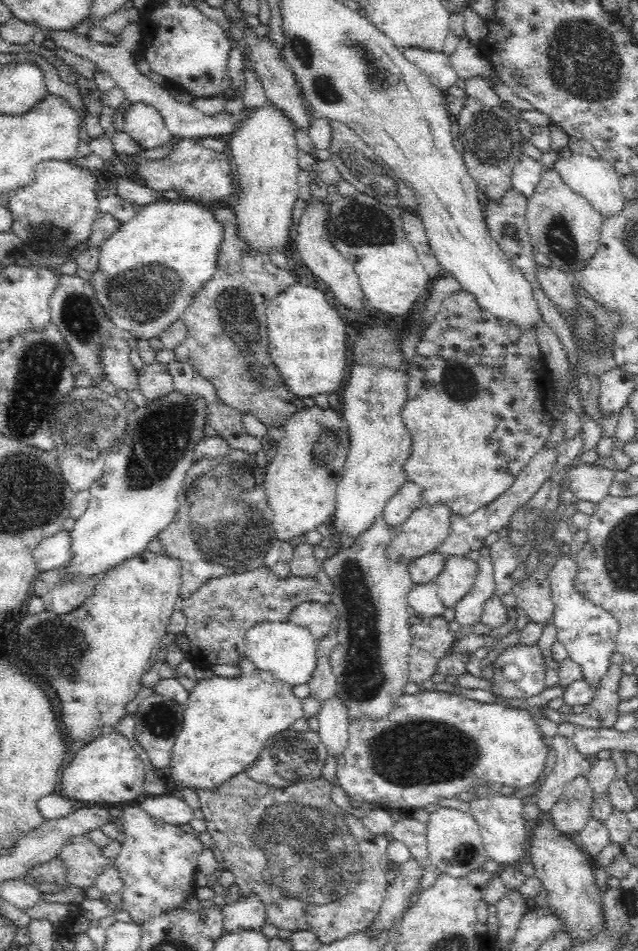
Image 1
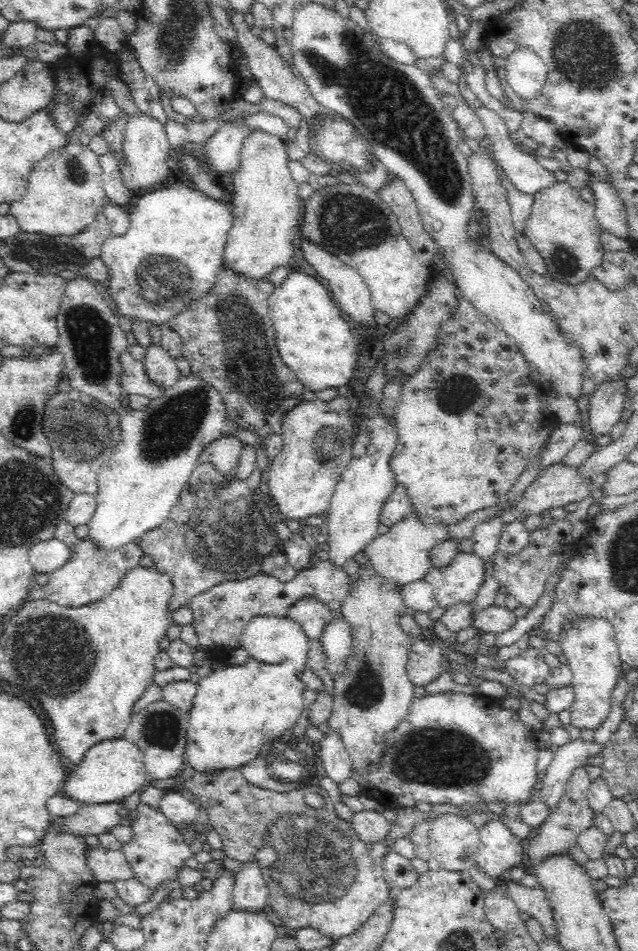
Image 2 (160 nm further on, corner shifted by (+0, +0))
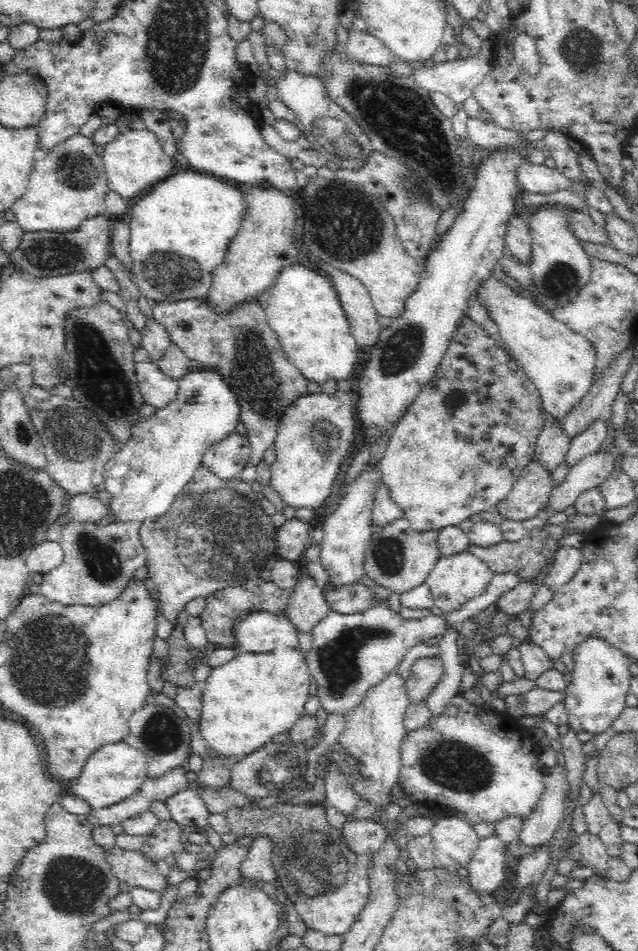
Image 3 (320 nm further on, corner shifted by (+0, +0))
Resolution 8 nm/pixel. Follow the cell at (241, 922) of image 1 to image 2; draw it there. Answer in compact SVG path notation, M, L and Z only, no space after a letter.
M255 862L242 864L233 884L231 910L260 912L267 905L267 886Z

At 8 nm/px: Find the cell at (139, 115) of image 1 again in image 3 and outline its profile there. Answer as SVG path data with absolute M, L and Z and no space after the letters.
M129 128L103 148L101 158L107 177L107 187L126 200L133 199L142 190L156 186L173 176L174 163L172 158L164 153L160 143L158 143L158 136L148 128L142 128L142 130Z

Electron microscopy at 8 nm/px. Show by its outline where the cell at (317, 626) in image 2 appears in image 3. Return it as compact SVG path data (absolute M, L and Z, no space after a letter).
M303 572L302 579L298 582L299 584L294 587L288 608L282 614L300 632L310 634L318 621L322 620L331 609L314 579Z

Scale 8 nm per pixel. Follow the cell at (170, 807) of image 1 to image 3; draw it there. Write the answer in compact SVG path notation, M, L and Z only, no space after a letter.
M186 788L182 792L174 793L165 804L171 818L185 831L193 829L203 831L208 826L208 817L211 813L200 795L196 793L196 789Z

